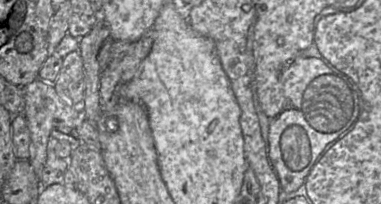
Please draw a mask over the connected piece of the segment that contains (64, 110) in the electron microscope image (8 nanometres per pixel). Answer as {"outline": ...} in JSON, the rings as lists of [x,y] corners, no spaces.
{"outline":[[[36,79],[23,87],[25,96],[25,109],[23,116],[27,121],[30,131],[30,162],[36,176],[41,178],[47,157],[47,148],[50,142],[50,134],[53,129],[59,130],[65,134],[71,134],[85,120],[80,108],[65,103],[57,94],[54,83],[46,83],[41,79]]]}

